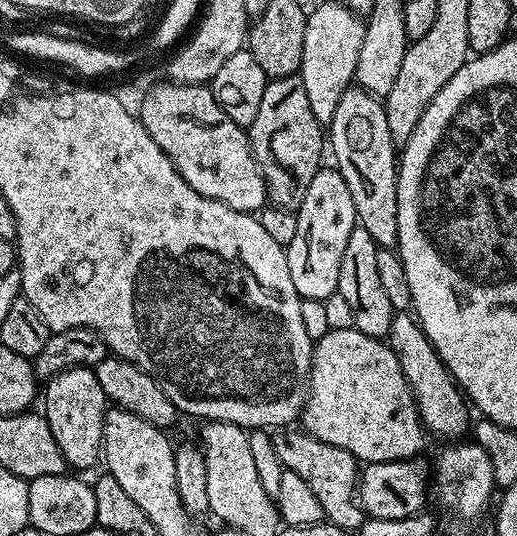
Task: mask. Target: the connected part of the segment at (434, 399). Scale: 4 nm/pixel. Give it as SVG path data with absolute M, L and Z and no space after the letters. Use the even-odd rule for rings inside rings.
M400 310L395 313L390 322L386 343L398 358L402 366L402 372L406 374L408 385L412 388L416 397L416 404L420 410L420 417L429 429L437 428L452 438L460 438L464 431L468 432L468 410L464 406L465 397L458 389L452 376L448 374L447 368L435 348L429 343L420 321L411 311ZM432 427L432 428L431 428Z

